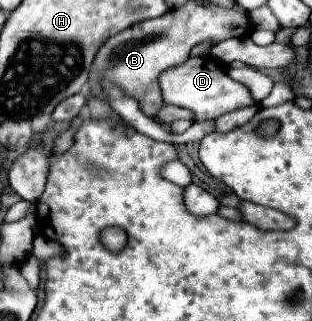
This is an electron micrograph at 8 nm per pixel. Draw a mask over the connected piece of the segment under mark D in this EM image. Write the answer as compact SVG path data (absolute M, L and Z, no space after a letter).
M211 56L189 58L185 64L181 64L177 68L171 68L171 70L165 70L161 74L159 82L161 82L165 104L181 106L181 108L187 108L187 110L195 112L197 122L213 120L213 118L219 118L227 112L233 112L233 110L255 104L251 92L243 84L231 80L227 76L225 68L219 66L219 62L215 62L215 58L211 58Z

